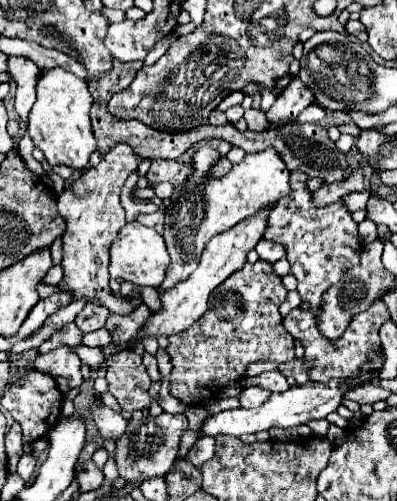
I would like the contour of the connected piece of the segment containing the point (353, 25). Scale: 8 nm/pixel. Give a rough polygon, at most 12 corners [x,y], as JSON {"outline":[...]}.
{"outline":[[349,20],[345,30],[359,38],[367,40],[365,26],[357,20]]}

